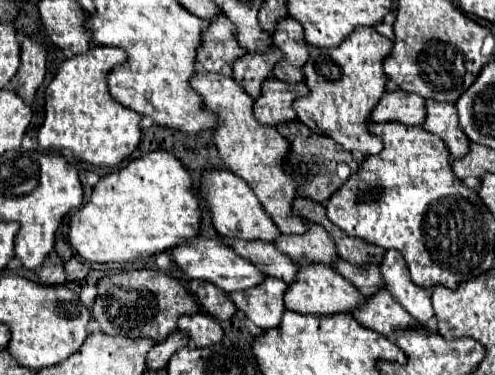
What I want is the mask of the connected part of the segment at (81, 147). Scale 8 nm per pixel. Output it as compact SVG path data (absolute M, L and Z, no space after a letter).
M93 45L83 55L65 59L45 91L45 119L37 139L43 149L71 149L75 157L97 167L115 167L133 153L139 145L141 115L117 103L107 89L105 75L111 67L125 61L125 51L119 47Z

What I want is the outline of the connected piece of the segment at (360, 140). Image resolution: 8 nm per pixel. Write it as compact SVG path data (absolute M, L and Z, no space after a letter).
M357 27L339 47L309 47L309 61L303 65L309 95L295 99L297 119L313 133L335 139L343 149L361 155L375 155L383 149L381 139L367 131L367 117L385 91L383 59L389 55L391 41L373 27Z

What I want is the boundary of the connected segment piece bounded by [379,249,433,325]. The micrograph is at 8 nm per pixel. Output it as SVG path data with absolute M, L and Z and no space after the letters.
M395 249L385 251L385 257L383 257L379 269L381 269L383 287L393 295L393 299L417 323L425 325L433 317L431 299L429 299L429 293L425 289L421 289L421 287L417 287L417 285L411 283L401 253L397 253Z

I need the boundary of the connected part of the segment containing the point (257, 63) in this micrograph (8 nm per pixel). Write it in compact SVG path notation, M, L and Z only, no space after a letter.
M267 47L265 51L247 51L243 57L237 57L231 65L233 79L251 95L259 97L261 81L267 75L273 75L273 61L281 57L277 47Z

